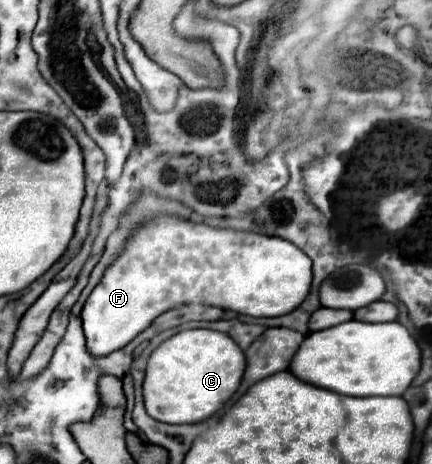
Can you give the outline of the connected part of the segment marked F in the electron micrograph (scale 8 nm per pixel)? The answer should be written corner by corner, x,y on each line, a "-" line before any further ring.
158,216
128,238
124,252
110,268
106,268
100,284
88,296
82,308
86,348
94,358
108,356
132,342
132,338
146,330
162,312
190,302
218,306
254,318
284,316
296,310
308,298
310,284
312,260
292,242
262,234
258,236
250,232
210,228
206,224
192,224
174,216

